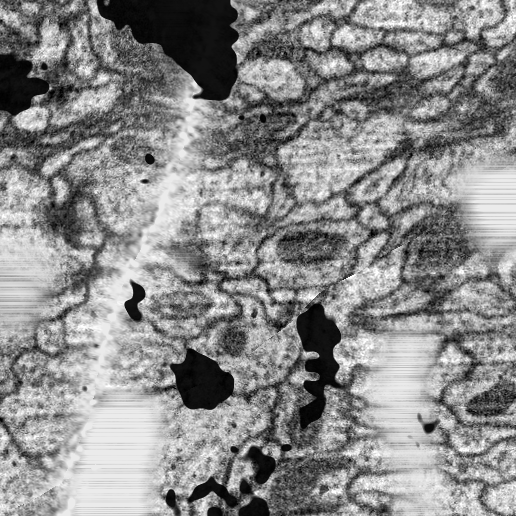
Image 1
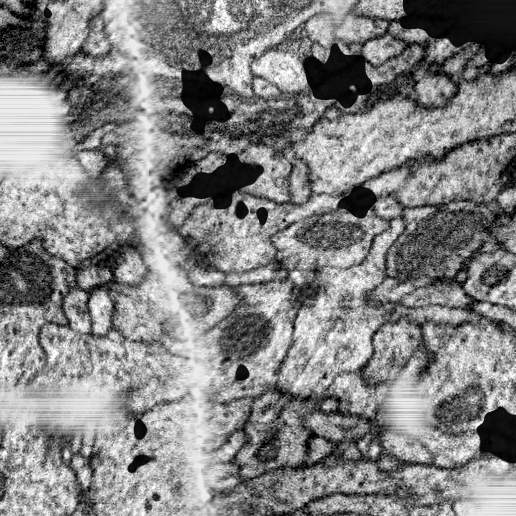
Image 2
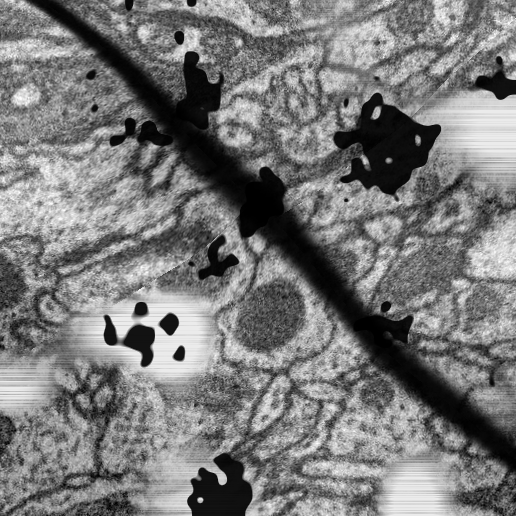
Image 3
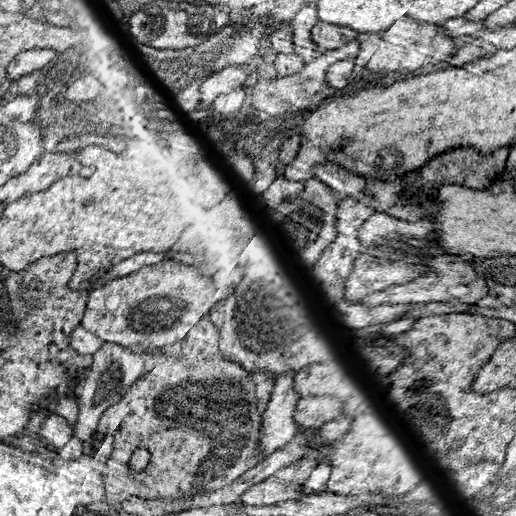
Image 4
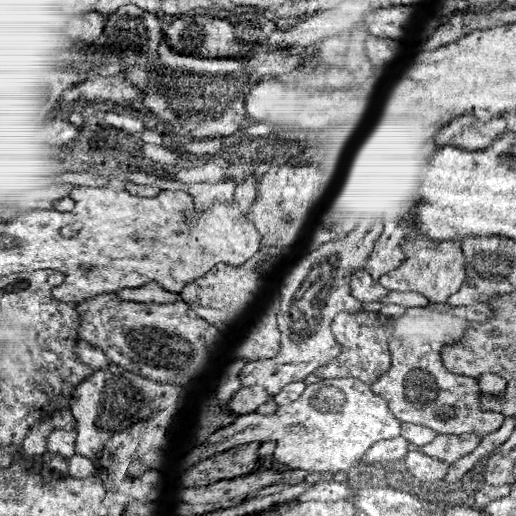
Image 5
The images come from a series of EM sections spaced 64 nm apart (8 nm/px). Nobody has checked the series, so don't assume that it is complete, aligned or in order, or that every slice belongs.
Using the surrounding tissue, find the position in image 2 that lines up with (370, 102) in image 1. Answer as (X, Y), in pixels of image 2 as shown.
(377, 96)

